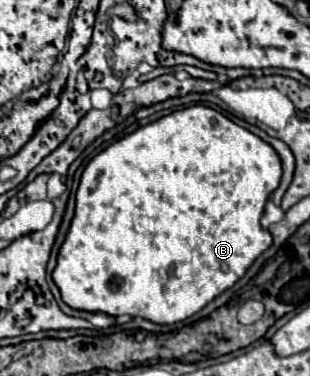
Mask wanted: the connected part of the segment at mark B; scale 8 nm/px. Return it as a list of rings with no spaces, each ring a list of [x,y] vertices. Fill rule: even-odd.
[[[190,106],[184,110],[176,110],[168,116],[162,116],[132,134],[124,136],[122,140],[110,144],[106,150],[96,154],[84,168],[80,186],[76,190],[76,208],[74,218],[68,228],[66,240],[58,252],[58,262],[52,272],[52,280],[60,288],[62,300],[76,310],[86,312],[104,312],[110,316],[140,316],[154,324],[176,324],[182,322],[196,312],[200,312],[210,300],[214,300],[218,294],[234,286],[244,272],[250,268],[250,264],[270,248],[272,234],[260,226],[260,218],[264,212],[264,204],[270,198],[272,190],[280,184],[280,158],[276,158],[276,152],[272,146],[268,146],[262,138],[248,132],[246,128],[234,124],[220,112],[208,108],[208,106]]]

